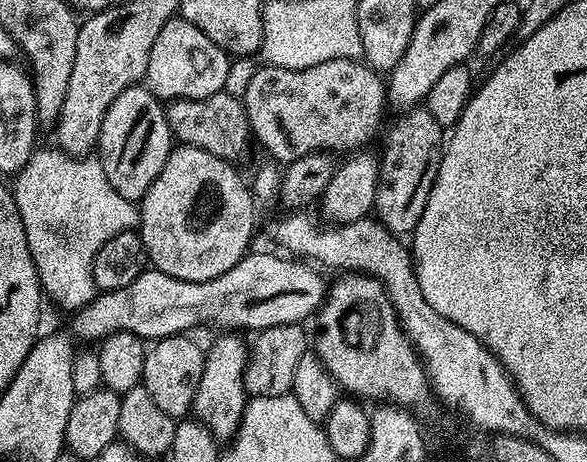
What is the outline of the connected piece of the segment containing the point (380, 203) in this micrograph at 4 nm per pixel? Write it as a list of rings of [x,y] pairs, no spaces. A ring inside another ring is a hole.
[[[415,107],[404,112],[403,117],[387,133],[387,142],[383,145],[383,153],[379,157],[379,182],[377,183],[377,195],[375,196],[374,216],[396,235],[414,234],[417,223],[421,219],[421,211],[425,211],[425,203],[429,199],[429,191],[437,179],[439,164],[443,158],[445,148],[445,129],[429,115],[426,107]]]

